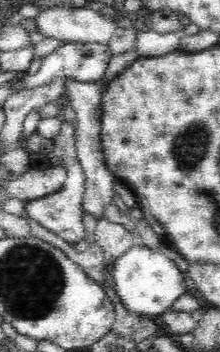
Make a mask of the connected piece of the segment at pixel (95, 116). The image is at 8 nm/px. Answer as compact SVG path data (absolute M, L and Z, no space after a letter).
M130 49L127 53L114 55L106 69L106 77L96 83L79 83L74 79L66 77L66 95L70 101L71 114L77 122L76 133L76 155L82 164L82 170L86 174L86 187L83 196L83 211L86 214L92 214L96 219L105 218L105 210L113 203L115 194L114 183L115 177L110 174L106 160L103 154L101 139L101 102L105 90L110 82L113 81L126 67L136 62L140 57L137 49Z

